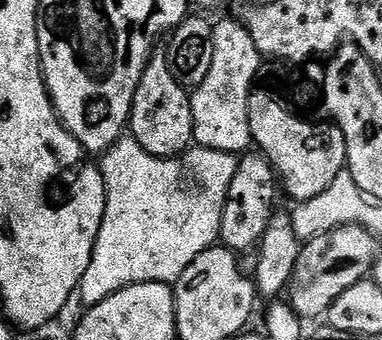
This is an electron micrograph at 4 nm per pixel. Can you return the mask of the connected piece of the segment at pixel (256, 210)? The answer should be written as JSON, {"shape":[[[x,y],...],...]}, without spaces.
{"shape":[[[244,154],[239,157],[236,173],[230,182],[226,202],[220,219],[219,243],[237,254],[259,249],[260,239],[270,226],[272,213],[277,211],[276,188],[278,192],[277,171],[263,154]]]}

